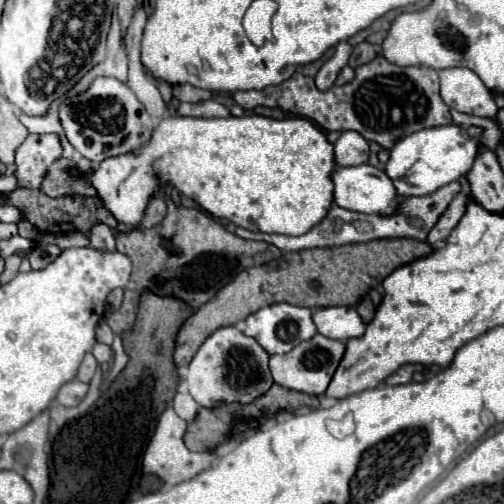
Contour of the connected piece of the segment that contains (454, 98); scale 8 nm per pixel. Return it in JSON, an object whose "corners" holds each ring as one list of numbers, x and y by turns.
{"corners":[[469,68,439,70,441,98,449,108,465,114,497,120,499,106,493,92,481,82,481,78]]}

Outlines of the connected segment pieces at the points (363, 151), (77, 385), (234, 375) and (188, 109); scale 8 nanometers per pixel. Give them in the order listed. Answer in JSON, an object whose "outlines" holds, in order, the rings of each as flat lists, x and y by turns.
{"outlines":[[[343,132,335,142,337,166,359,166,369,158,369,142,357,132]],[[71,380,59,388,57,402,63,406,77,406,85,394,87,394,87,384,83,384,79,380]],[[235,326,219,328,199,346,197,354,189,362,185,386,189,394,197,400,197,404,205,408,213,408,219,402,247,404,257,396,265,394,273,384,267,360,269,354,253,338,245,336,239,328]],[[207,100,207,102,199,102,199,104,181,104,179,106,179,114,181,116,203,116,203,118,227,118,229,108,225,108,219,102]]]}

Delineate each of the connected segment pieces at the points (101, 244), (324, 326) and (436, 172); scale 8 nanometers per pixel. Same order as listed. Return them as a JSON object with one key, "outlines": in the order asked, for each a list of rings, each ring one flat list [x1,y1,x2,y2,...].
{"outlines":[[[99,224,91,230,91,236,89,236,89,248,95,248,95,250,107,250,107,252,115,252,115,236,113,232,105,226,105,224]],[[351,306,317,308,313,312,313,322,319,334,333,340,343,340,343,342,349,338,357,338,365,332,365,324,361,322,355,308]],[[457,124,425,128,415,134,409,134,391,148,389,160,385,164,385,172,387,176,391,176,391,182,395,184,395,190,399,192,399,196,433,194,441,186,453,180,459,180,463,174,467,174,467,170,471,168,477,156,479,134,481,134,479,128,465,130]]]}

